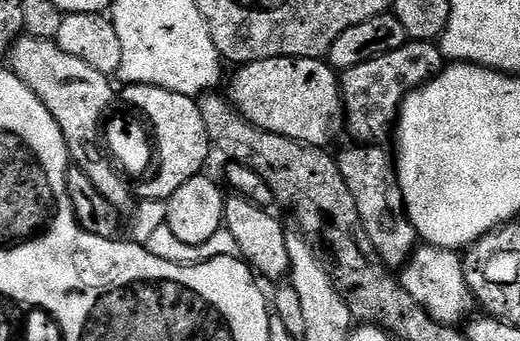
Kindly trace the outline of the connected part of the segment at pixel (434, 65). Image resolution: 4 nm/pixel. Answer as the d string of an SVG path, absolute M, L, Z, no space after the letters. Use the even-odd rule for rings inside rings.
M410 40L402 48L379 54L339 75L340 96L344 99L346 134L356 144L384 144L389 141L404 96L436 77L446 65L444 53L432 40Z

